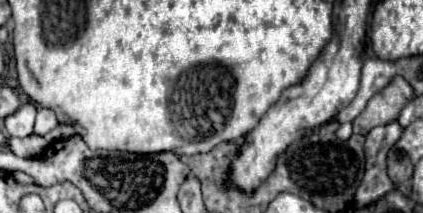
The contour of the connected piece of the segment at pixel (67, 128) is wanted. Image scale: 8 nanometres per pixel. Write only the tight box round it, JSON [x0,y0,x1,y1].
[45,125,76,144]

